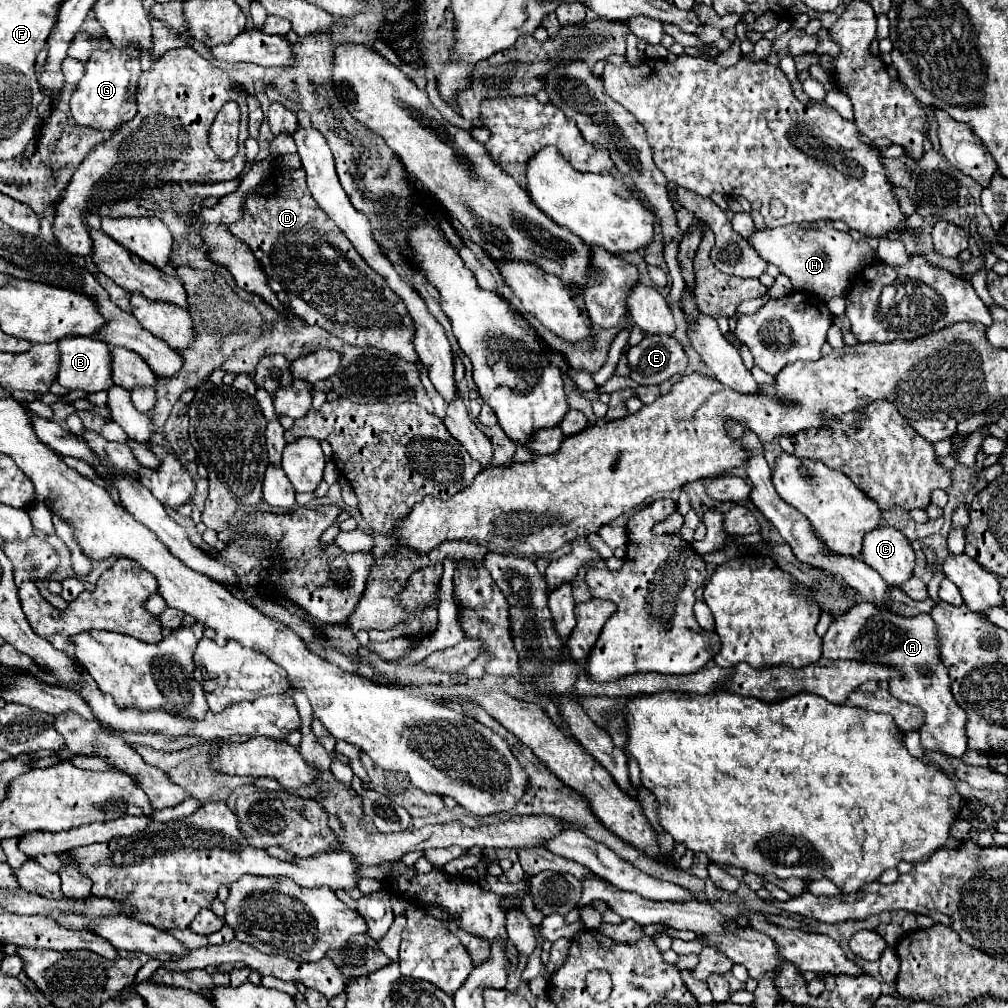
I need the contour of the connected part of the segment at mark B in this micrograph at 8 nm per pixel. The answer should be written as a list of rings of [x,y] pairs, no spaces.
[[[66,337],[64,341],[58,341],[60,347],[60,371],[58,371],[58,383],[72,391],[72,389],[84,389],[88,393],[94,391],[106,391],[112,383],[112,351],[104,341],[98,341],[94,337]]]

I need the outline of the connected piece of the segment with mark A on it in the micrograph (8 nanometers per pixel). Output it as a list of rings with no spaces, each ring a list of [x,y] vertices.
[[[860,603],[840,613],[828,633],[822,637],[822,657],[826,659],[848,659],[848,661],[868,661],[882,663],[902,671],[900,679],[888,681],[888,691],[900,701],[916,705],[924,711],[926,721],[920,727],[922,749],[938,751],[948,757],[962,757],[966,753],[966,725],[968,717],[964,709],[954,701],[950,691],[948,671],[940,659],[940,639],[936,623],[930,613],[920,613],[916,617],[904,617],[888,609],[880,609],[872,603]]]

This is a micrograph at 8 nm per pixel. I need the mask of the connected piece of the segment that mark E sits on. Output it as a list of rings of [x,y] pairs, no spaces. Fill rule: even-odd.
[[[644,337],[640,345],[630,347],[630,377],[638,385],[660,385],[686,369],[688,357],[674,337]]]

